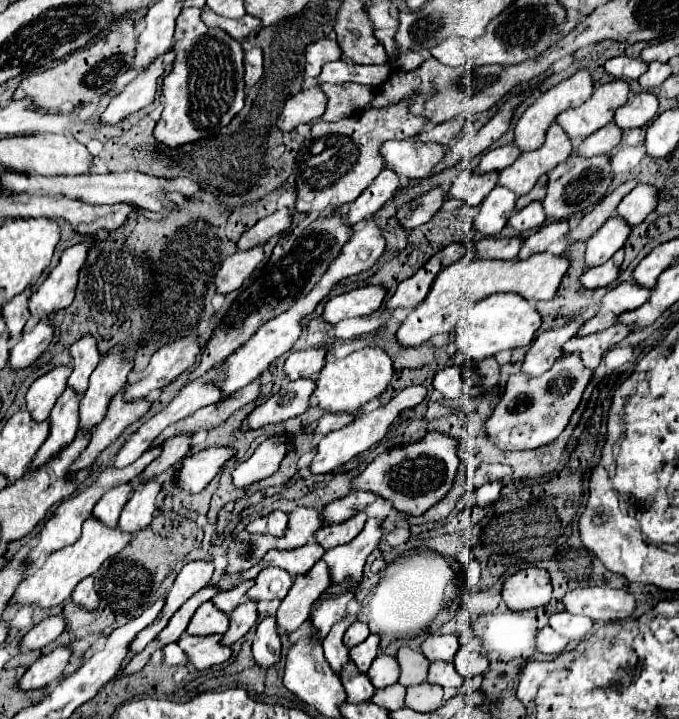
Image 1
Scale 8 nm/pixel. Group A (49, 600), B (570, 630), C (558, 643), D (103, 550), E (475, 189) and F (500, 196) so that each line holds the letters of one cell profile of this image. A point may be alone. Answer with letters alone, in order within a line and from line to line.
A D
B
C
E
F

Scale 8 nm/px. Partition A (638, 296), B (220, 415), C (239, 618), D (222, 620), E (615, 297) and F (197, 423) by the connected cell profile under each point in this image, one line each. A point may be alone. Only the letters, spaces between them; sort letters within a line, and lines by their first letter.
A E
B F
C
D

